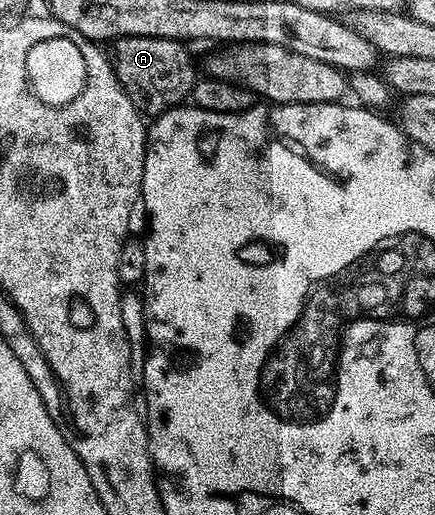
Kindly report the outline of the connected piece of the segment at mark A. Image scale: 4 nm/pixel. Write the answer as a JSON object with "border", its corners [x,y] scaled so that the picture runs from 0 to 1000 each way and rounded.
{"border":[[[287,72],[262,78],[260,128],[264,148],[320,217],[338,227],[363,227],[393,208],[428,202],[439,192],[453,140],[439,107],[409,76],[370,72]]]}

